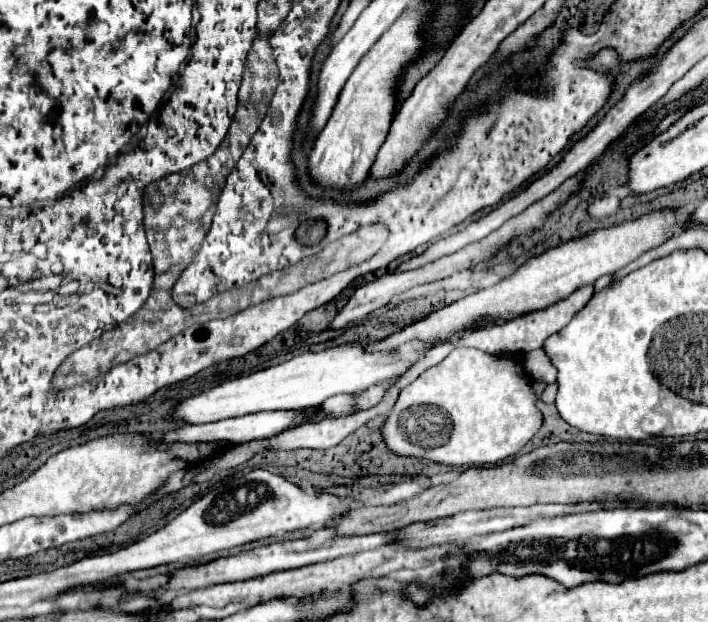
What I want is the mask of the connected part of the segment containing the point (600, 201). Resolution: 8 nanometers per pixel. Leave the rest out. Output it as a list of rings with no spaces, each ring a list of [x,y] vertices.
[[[605,196],[605,198],[597,198],[589,204],[587,212],[591,218],[607,218],[609,214],[613,214],[619,208],[619,198],[617,196]]]

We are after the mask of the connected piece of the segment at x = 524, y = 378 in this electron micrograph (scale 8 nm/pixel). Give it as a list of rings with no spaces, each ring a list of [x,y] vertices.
[[[457,348],[443,362],[425,370],[415,382],[401,390],[381,434],[387,448],[399,456],[429,458],[449,466],[497,464],[507,456],[517,454],[541,428],[543,416],[535,402],[531,378],[525,374],[519,358],[493,356],[477,348]]]

